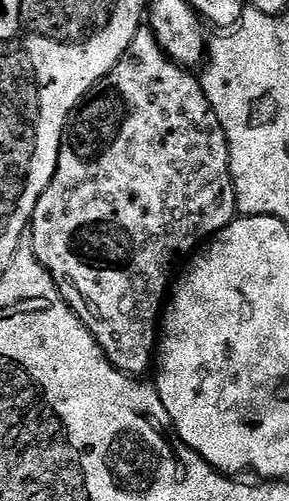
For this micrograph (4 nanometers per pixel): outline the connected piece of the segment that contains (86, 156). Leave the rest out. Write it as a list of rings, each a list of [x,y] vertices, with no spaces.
[[[143,25],[139,27],[136,37],[132,37],[132,45],[128,45],[124,57],[116,61],[114,68],[88,92],[86,98],[74,108],[70,118],[67,119],[66,128],[62,131],[56,173],[36,205],[34,217],[30,220],[28,228],[28,242],[33,247],[40,265],[44,265],[44,269],[53,275],[55,283],[62,285],[67,279],[78,290],[79,297],[86,299],[90,307],[79,306],[78,316],[82,324],[90,330],[92,337],[96,337],[108,361],[112,361],[112,365],[125,375],[142,377],[149,367],[151,370],[152,360],[156,355],[164,296],[179,266],[178,258],[181,255],[189,256],[195,248],[207,242],[210,236],[220,229],[224,229],[235,217],[234,182],[230,176],[230,146],[226,144],[224,129],[204,93],[202,80],[193,70],[187,69],[167,56],[150,28]]]

